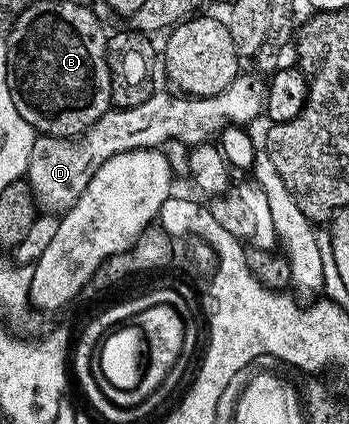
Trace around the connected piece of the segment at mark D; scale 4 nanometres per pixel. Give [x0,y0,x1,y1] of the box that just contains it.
[26,73,267,214]

